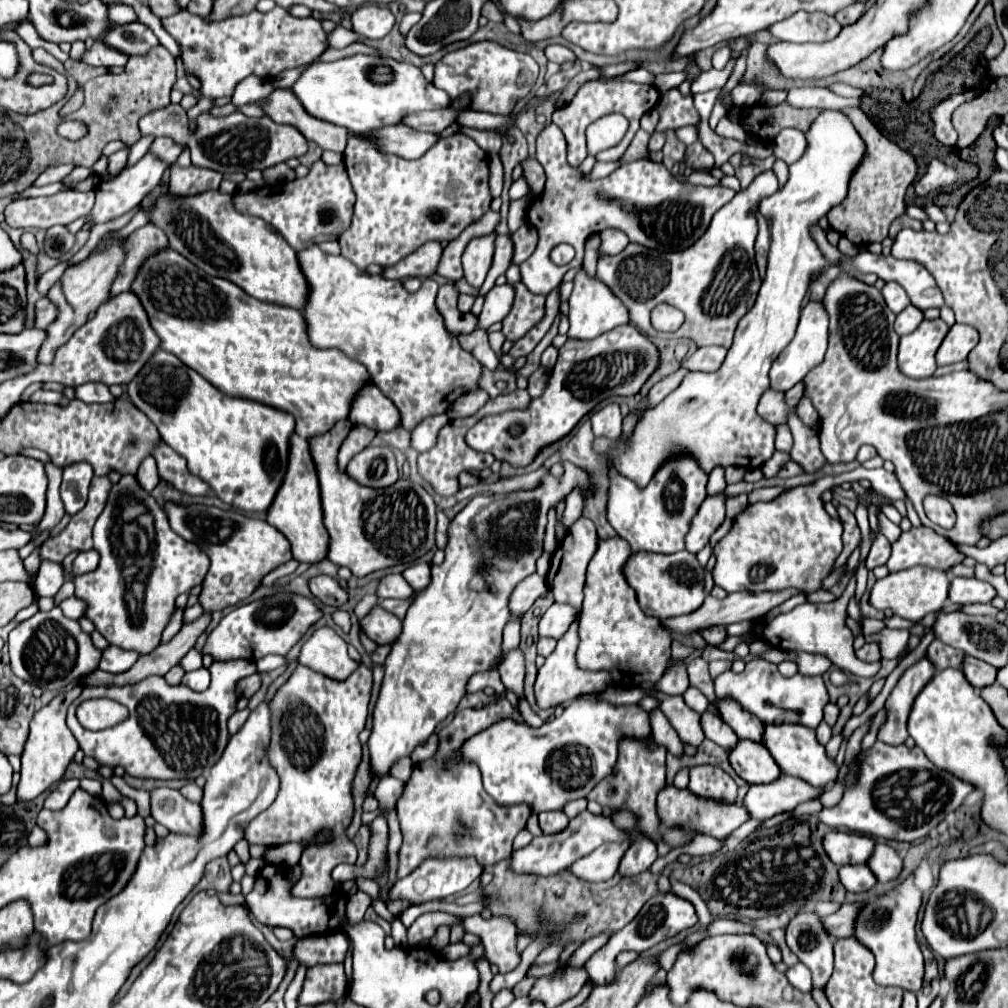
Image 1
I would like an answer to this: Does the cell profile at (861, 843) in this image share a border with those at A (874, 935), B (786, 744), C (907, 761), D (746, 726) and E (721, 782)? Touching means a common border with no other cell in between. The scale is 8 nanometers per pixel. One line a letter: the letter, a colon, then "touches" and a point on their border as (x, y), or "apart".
A: apart
B: apart
C: touches (865, 835)
D: apart
E: apart

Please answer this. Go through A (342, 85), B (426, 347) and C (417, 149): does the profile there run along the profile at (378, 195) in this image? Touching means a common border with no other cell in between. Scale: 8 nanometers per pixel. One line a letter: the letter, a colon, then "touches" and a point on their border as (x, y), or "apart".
A: touches (360, 133)
B: touches (351, 262)
C: touches (399, 154)

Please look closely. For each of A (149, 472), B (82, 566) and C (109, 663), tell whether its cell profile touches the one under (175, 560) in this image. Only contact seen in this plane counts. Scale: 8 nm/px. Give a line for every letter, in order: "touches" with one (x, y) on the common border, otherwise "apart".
A: touches (141, 484)
B: touches (97, 564)
C: touches (125, 649)

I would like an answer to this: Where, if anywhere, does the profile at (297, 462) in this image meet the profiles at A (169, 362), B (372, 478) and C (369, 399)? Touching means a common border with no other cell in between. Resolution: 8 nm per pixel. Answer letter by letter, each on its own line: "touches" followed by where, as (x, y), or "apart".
A: touches (285, 474)
B: apart
C: apart

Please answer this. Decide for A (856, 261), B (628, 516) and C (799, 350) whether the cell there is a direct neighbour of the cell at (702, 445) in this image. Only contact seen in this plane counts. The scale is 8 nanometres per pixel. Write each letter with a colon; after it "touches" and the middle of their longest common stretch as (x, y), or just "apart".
A: touches (836, 262)
B: touches (658, 467)
C: touches (785, 348)

